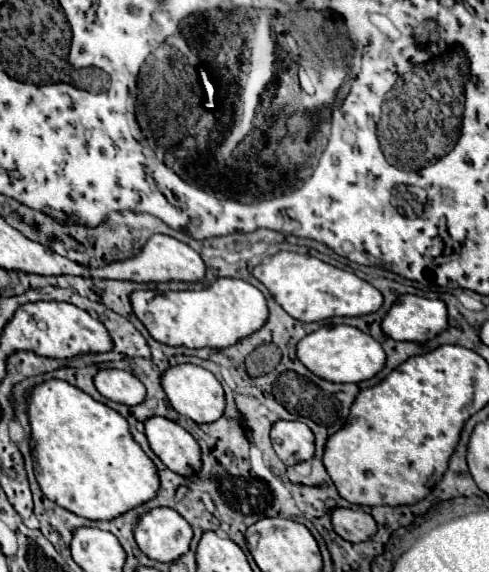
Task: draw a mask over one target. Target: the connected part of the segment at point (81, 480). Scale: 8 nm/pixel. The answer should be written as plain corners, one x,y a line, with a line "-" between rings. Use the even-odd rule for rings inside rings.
50,379
30,393
36,479
42,493
56,505
92,521
110,521
148,503
160,489
158,469
132,439
128,421
78,387

